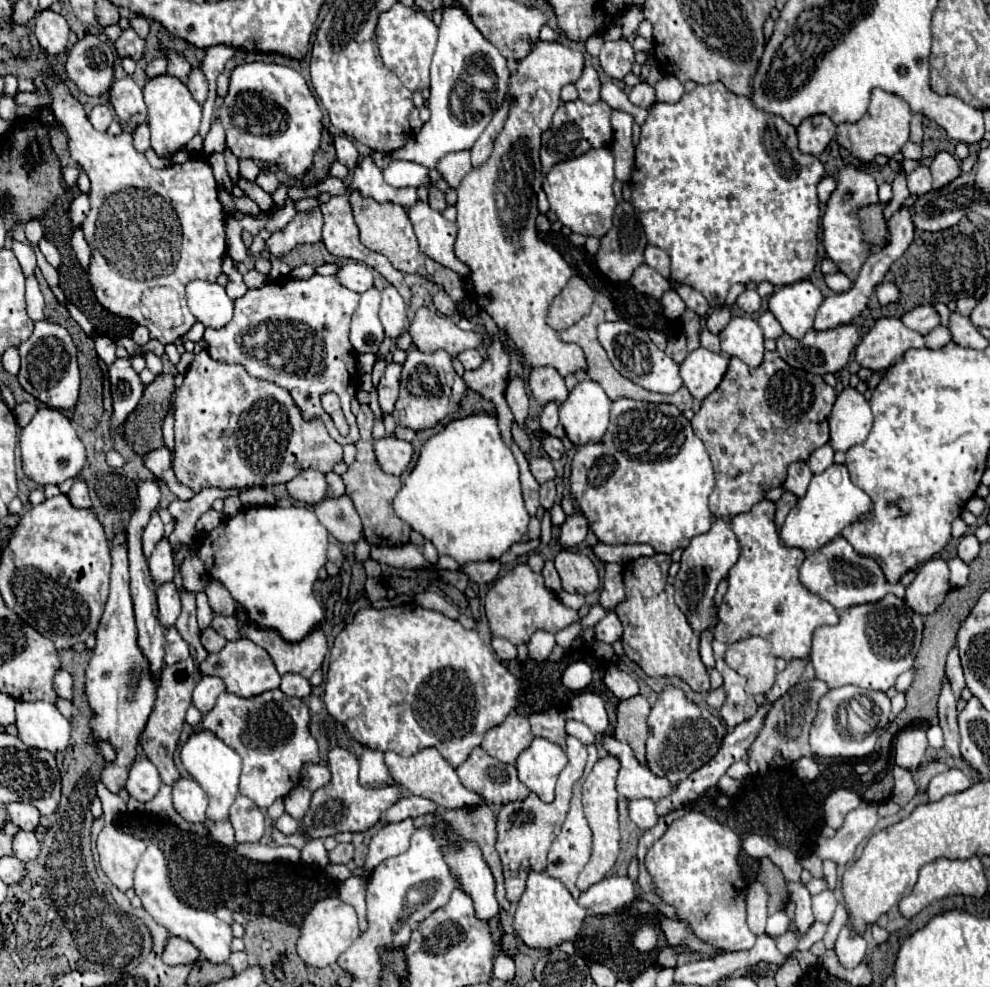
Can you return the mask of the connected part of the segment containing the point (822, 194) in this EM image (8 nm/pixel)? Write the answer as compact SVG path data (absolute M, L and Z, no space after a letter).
M829 175L829 177L825 177L821 183L819 183L819 189L817 189L817 193L819 193L819 201L821 201L821 205L825 207L827 205L827 201L829 201L829 197L831 197L831 193L837 189L837 181Z

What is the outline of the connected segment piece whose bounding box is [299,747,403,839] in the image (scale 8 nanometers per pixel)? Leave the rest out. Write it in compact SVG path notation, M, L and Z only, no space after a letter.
M341 747L331 749L327 767L331 771L331 781L313 793L311 807L305 813L305 817L299 821L299 831L307 839L325 839L325 837L333 837L343 831L349 831L349 833L367 831L369 827L373 827L379 821L379 815L383 813L383 809L391 807L403 795L401 789L395 785L385 787L385 789L361 787L357 781L359 761L347 749L341 749Z

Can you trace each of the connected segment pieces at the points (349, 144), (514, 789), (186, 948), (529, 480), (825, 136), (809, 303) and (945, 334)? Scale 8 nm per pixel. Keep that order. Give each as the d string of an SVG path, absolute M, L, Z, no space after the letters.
M345 135L335 137L335 149L337 149L337 159L347 167L347 169L355 169L357 161L359 161L359 151L355 149L353 141Z
M475 747L467 761L455 771L461 783L479 793L487 805L523 801L529 795L529 789L517 779L515 765L495 761L481 747Z
M171 937L163 951L163 961L167 965L193 965L199 959L199 951L179 937Z
M515 445L515 457L519 457L519 469L521 469L521 481L523 481L523 501L525 501L525 509L529 511L531 517L535 517L535 513L537 513L537 509L539 509L539 483L537 483L535 477L531 475L527 457L519 451L517 445Z
M815 115L797 127L797 135L799 135L799 149L803 149L803 153L819 157L829 145L829 141L835 137L835 123L829 117Z
M797 281L777 289L769 297L769 311L781 323L783 331L795 339L801 339L811 327L823 295L811 281Z
M939 325L939 329L933 329L931 333L925 335L925 347L929 347L929 349L939 349L939 347L947 345L949 341L951 341L951 333L943 325Z

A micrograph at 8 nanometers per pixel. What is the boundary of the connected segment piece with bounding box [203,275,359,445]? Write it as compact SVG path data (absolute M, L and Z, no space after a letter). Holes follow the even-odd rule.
M333 275L269 281L267 285L249 289L243 297L239 297L235 301L233 319L221 329L207 327L203 339L209 343L207 351L215 359L239 363L251 377L273 381L289 389L307 419L321 417L329 435L339 445L349 445L359 439L355 415L349 409L359 383L355 349L349 343L349 323L357 303L359 295L343 289ZM327 391L335 391L341 399L341 407L349 423L347 437L339 435L331 417L321 407L321 395Z

